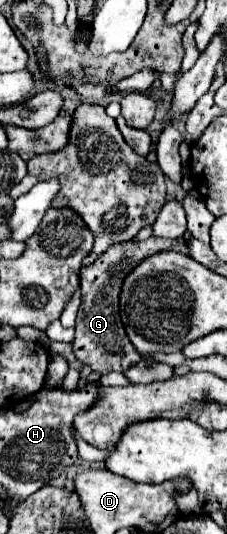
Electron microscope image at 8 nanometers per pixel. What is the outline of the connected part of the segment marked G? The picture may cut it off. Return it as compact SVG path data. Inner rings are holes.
M149 237L147 241L135 243L135 241L125 241L117 243L111 249L107 249L93 265L85 267L81 271L81 307L77 313L77 325L75 325L75 339L73 339L73 353L77 361L91 365L93 371L99 371L101 375L111 373L111 371L125 371L131 365L135 365L141 355L133 347L133 343L127 339L123 323L119 319L119 293L121 293L121 283L125 275L139 265L145 257L163 251L163 249L173 249L179 253L187 253L185 241L183 239L161 239L161 237Z

